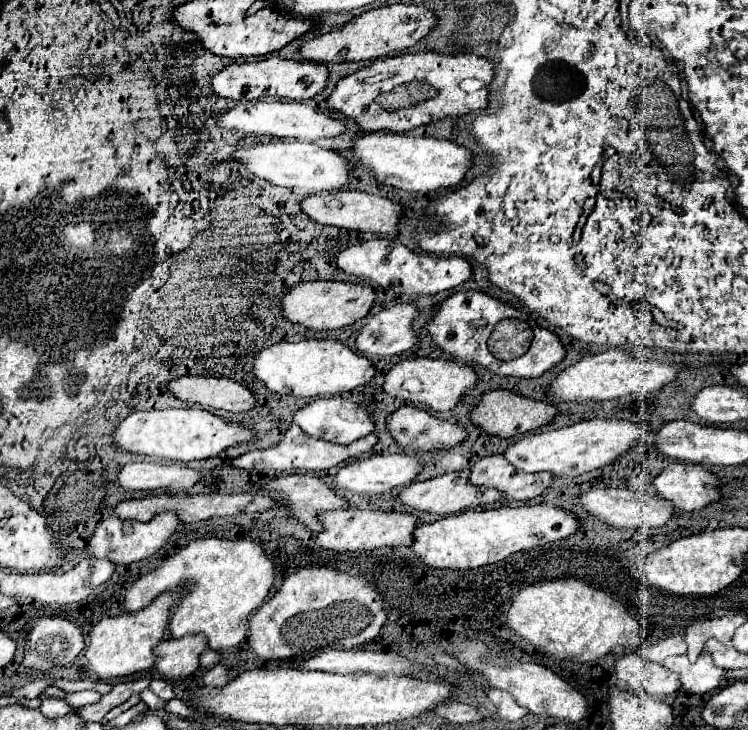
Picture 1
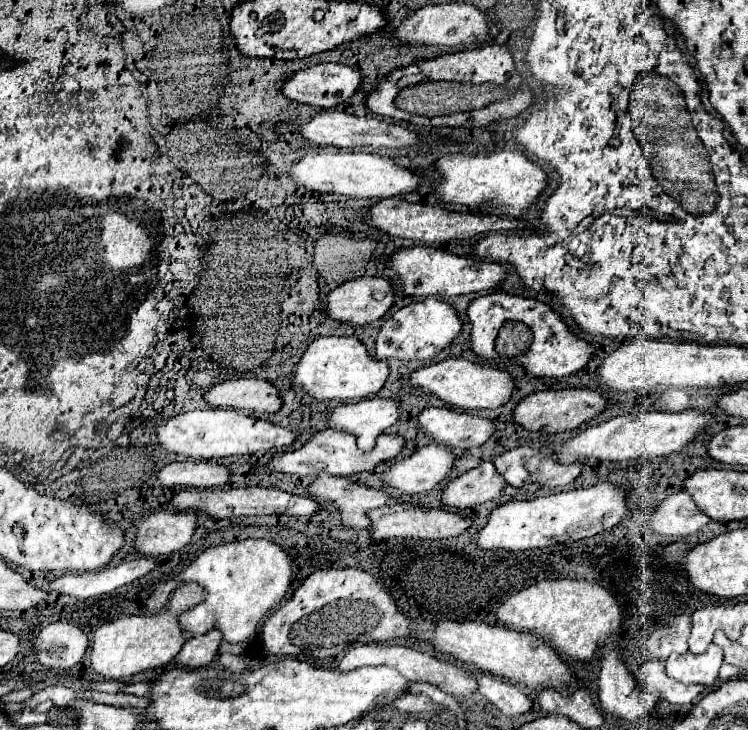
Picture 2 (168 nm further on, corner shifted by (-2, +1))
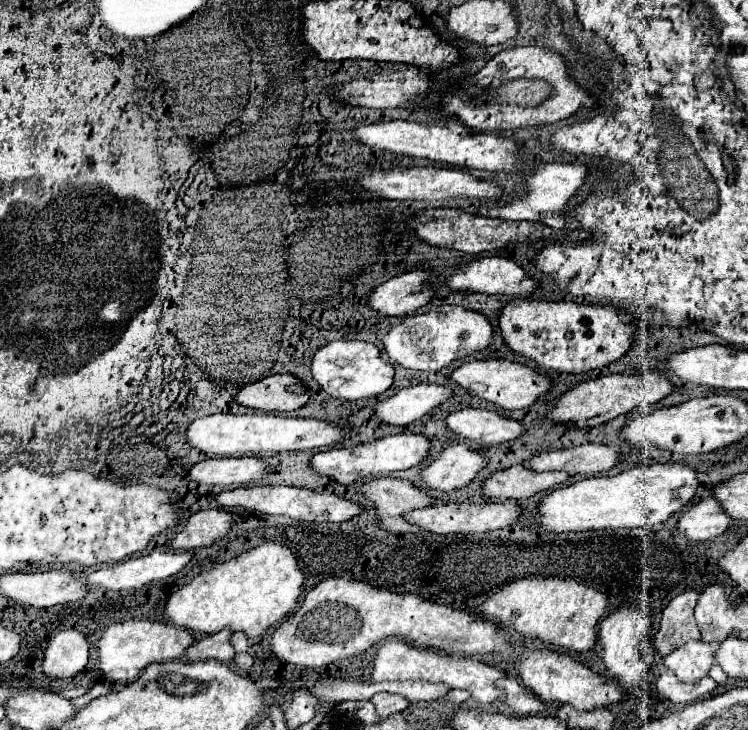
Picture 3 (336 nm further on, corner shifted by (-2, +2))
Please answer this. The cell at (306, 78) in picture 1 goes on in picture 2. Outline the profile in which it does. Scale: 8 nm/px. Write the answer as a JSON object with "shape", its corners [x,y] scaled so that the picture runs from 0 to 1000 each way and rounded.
{"shape":[[[420,88],[420,90],[406,90],[406,93],[385,101],[382,110],[377,112],[374,126],[382,134],[404,140],[404,142],[414,142],[414,145],[422,145],[422,148],[444,148],[444,145],[465,137],[473,129],[473,123],[479,121],[481,110],[484,110],[484,101],[471,96],[468,90],[460,90],[460,88]]]}

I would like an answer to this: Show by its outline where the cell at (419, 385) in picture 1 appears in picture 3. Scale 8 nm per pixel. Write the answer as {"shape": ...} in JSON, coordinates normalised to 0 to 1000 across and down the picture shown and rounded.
{"shape":[[[652,492],[652,495],[631,495],[620,497],[604,511],[604,522],[615,527],[618,533],[628,536],[631,541],[639,541],[647,549],[660,552],[668,560],[701,560],[714,555],[727,538],[738,533],[738,519],[733,514],[725,514],[703,500],[695,500],[690,495],[676,492]]]}

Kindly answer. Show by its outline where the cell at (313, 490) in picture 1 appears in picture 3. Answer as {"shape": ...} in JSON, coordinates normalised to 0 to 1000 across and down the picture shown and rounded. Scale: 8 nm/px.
{"shape":[[[521,653],[487,662],[484,678],[503,692],[508,722],[516,727],[527,727],[527,730],[564,727],[559,719],[545,716],[540,711],[540,703],[583,692],[583,684],[572,678],[567,670],[556,667],[548,659],[521,656]]]}

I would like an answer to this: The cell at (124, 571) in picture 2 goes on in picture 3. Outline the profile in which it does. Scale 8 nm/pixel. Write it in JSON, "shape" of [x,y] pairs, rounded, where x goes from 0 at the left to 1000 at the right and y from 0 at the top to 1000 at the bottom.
{"shape":[[[206,755],[190,763],[174,763],[166,768],[158,768],[147,777],[131,779],[115,790],[120,804],[128,807],[182,807],[203,796],[225,793],[227,788],[235,788],[243,782],[259,758],[246,755]]]}

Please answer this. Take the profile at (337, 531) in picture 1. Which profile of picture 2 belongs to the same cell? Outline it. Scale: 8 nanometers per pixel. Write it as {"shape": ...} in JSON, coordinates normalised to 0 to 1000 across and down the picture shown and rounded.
{"shape":[[[521,690],[492,701],[497,723],[492,726],[495,737],[500,740],[521,740],[521,737],[556,737],[556,740],[588,740],[588,737],[607,737],[618,732],[631,715],[612,704],[596,699],[575,699],[551,690]]]}

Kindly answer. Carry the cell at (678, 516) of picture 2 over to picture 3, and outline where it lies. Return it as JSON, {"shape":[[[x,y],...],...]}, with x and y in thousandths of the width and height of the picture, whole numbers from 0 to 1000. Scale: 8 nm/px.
{"shape":[[[955,681],[941,684],[917,700],[906,714],[906,727],[928,741],[947,741],[965,733],[976,719],[979,708],[957,689]]]}

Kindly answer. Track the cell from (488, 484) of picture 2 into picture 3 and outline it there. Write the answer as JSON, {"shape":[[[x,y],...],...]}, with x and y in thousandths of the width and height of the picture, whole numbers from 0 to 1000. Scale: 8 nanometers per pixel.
{"shape":[[[687,637],[676,645],[660,648],[647,662],[647,678],[655,684],[706,684],[725,673],[741,670],[759,656],[754,645],[730,645],[717,648],[701,637]]]}

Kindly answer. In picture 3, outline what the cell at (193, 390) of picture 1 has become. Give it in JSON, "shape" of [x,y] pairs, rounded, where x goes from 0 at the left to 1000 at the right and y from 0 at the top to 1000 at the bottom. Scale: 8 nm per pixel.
{"shape":[[[390,511],[361,514],[318,536],[316,549],[326,558],[358,566],[382,566],[406,558],[414,547],[412,530]]]}

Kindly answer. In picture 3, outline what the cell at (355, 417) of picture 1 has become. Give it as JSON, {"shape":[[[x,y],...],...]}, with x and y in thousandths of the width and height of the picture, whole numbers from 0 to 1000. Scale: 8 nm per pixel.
{"shape":[[[561,525],[532,536],[529,541],[513,547],[500,571],[521,579],[521,582],[545,582],[575,566],[580,558],[591,555],[607,541],[607,530],[583,527],[583,525]]]}

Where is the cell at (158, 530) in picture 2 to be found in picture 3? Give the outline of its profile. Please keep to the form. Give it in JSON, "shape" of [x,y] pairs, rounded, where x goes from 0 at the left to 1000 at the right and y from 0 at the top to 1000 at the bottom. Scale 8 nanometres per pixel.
{"shape":[[[299,697],[265,700],[249,714],[249,727],[238,730],[227,741],[227,749],[235,755],[281,749],[310,725],[313,714],[316,714],[316,705],[305,703]]]}

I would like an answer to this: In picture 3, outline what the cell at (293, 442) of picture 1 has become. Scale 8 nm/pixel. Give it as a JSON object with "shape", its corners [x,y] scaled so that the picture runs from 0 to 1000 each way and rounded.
{"shape":[[[535,593],[535,596],[511,599],[511,601],[500,604],[500,607],[484,607],[484,610],[476,610],[476,612],[455,612],[455,615],[441,615],[441,618],[422,621],[417,626],[414,637],[420,640],[422,648],[439,651],[441,656],[449,656],[452,662],[468,664],[476,656],[516,651],[516,648],[524,648],[524,645],[540,645],[540,642],[556,640],[559,634],[564,634],[572,626],[575,612],[578,612],[578,607],[567,596]]]}

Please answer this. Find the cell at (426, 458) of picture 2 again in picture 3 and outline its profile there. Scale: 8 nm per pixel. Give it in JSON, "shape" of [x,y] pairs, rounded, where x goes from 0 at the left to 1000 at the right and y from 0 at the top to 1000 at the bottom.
{"shape":[[[604,607],[567,645],[564,659],[575,670],[607,673],[623,667],[652,637],[652,629],[623,607]]]}

